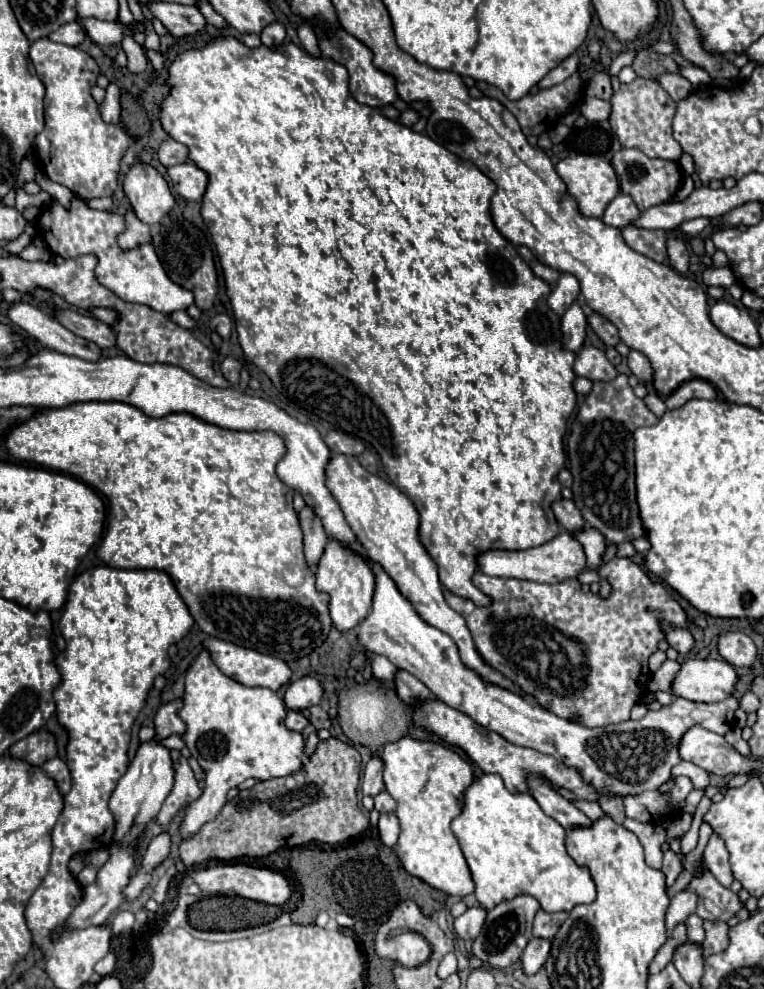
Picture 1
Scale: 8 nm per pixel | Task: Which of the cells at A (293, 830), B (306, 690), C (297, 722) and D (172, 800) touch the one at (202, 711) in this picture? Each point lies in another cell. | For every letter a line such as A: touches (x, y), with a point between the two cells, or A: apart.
A: touches (206, 822)
B: touches (283, 702)
C: touches (287, 727)
D: touches (194, 800)

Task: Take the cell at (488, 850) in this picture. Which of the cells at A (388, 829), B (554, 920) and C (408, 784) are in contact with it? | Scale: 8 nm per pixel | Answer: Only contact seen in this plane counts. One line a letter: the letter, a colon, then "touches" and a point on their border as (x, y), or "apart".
A: apart
B: touches (553, 912)
C: touches (457, 838)

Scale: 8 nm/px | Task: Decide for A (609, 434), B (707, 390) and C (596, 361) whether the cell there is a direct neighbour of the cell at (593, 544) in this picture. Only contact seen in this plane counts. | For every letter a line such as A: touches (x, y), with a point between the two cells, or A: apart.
A: touches (599, 531)
B: apart
C: apart

